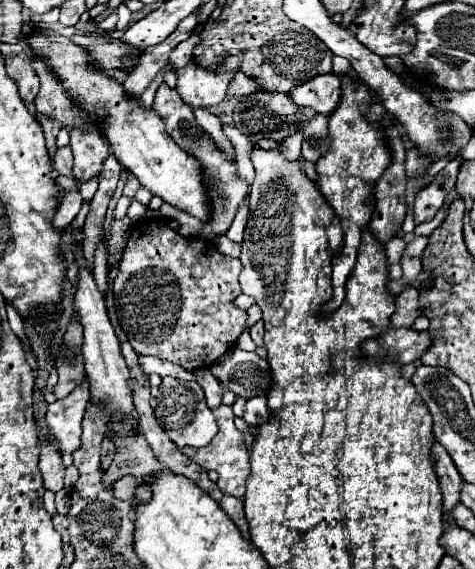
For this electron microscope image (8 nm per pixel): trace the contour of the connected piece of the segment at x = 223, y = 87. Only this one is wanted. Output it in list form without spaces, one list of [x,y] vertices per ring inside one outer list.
[[[241,53],[223,59],[217,69],[205,69],[195,61],[177,69],[177,93],[191,107],[213,107],[227,95],[227,87],[241,67]]]

